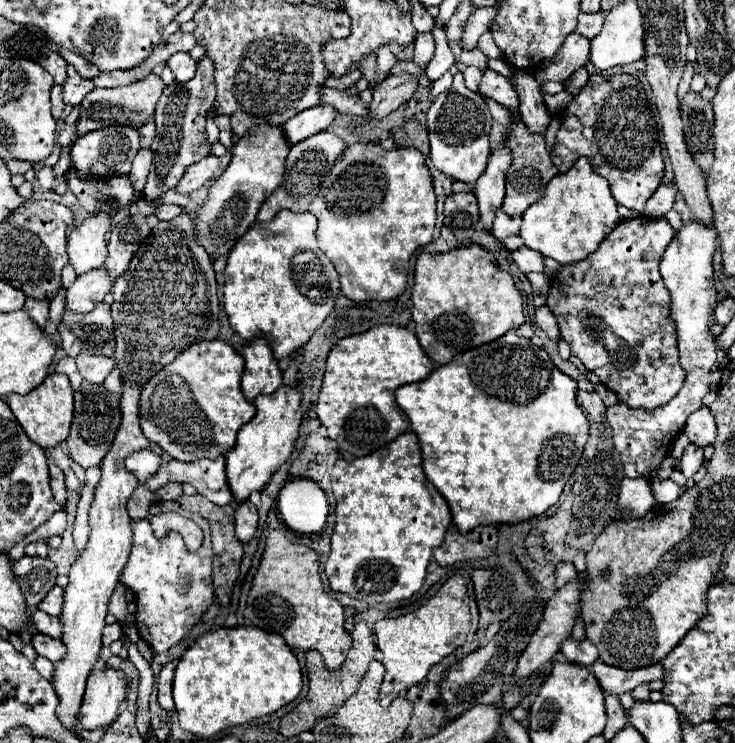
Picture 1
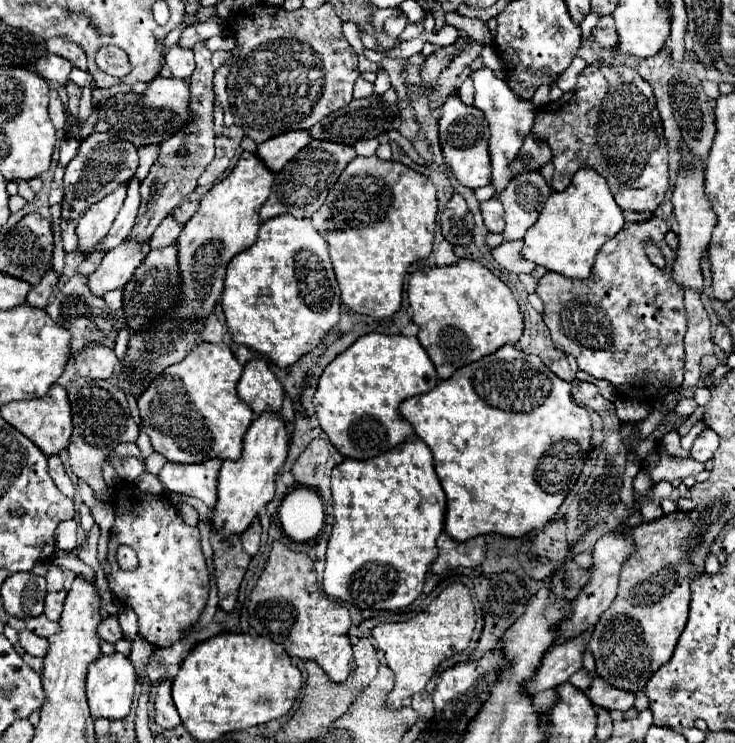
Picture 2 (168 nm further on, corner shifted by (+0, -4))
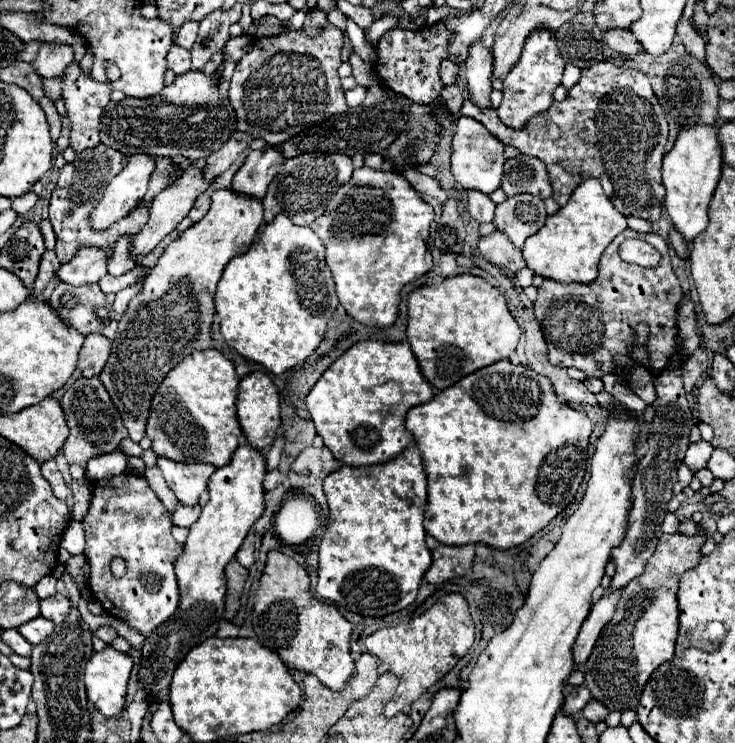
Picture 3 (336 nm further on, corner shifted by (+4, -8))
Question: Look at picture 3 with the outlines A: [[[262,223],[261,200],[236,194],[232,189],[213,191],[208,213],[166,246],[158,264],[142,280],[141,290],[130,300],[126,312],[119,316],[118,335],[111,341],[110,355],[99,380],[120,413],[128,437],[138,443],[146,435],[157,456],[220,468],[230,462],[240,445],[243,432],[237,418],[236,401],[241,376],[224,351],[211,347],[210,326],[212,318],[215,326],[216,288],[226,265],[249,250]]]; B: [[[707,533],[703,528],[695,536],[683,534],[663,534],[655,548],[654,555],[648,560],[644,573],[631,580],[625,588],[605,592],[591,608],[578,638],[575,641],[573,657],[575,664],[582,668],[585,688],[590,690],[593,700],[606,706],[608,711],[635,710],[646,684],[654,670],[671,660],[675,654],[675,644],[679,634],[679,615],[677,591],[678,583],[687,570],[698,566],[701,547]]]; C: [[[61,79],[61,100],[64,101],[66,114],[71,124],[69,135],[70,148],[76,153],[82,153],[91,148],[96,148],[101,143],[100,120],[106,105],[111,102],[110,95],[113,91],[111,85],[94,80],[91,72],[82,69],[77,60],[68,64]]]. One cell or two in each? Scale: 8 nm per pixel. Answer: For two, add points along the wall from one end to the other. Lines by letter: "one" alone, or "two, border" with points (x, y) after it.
A: two, border (210, 347), (195, 350), (186, 355), (161, 380), (150, 402), (145, 426), (146, 434)
B: two, border (621, 589), (613, 615), (599, 633), (589, 655), (580, 666)
C: one

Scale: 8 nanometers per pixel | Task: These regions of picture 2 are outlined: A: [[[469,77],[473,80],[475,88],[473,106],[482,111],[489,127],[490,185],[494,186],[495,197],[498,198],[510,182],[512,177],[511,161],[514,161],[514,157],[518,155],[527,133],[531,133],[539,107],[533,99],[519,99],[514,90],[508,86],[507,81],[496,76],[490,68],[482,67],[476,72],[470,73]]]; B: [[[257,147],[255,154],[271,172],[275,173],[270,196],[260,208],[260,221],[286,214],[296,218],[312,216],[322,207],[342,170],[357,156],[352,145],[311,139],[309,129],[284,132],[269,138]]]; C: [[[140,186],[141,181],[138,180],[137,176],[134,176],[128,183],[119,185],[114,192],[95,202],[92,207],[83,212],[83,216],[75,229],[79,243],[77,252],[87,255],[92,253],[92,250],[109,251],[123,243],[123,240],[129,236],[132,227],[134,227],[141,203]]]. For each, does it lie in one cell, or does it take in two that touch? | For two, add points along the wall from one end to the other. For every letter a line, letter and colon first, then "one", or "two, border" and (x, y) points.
A: one
B: two, border (311, 139), (280, 170), (274, 172)
C: two, border (127, 183), (123, 204), (107, 233), (94, 249)

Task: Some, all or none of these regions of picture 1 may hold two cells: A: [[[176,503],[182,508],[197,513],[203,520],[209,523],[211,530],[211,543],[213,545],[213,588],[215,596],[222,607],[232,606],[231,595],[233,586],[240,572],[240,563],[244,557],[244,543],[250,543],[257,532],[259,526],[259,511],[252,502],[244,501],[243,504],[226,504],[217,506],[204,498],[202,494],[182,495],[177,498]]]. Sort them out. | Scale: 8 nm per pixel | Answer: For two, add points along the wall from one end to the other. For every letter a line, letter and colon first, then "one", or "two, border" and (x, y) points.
A: two, border (237, 505), (234, 512), (234, 534), (242, 544)

